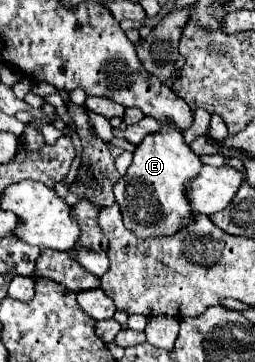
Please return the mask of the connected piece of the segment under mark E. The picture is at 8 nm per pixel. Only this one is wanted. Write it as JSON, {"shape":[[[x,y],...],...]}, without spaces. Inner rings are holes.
{"shape":[[[164,123],[160,131],[144,137],[134,151],[126,175],[114,185],[114,197],[120,205],[126,229],[138,233],[138,237],[162,237],[188,225],[192,221],[192,209],[186,205],[182,185],[190,181],[200,167],[200,157],[184,143],[184,133],[178,127]]]}

